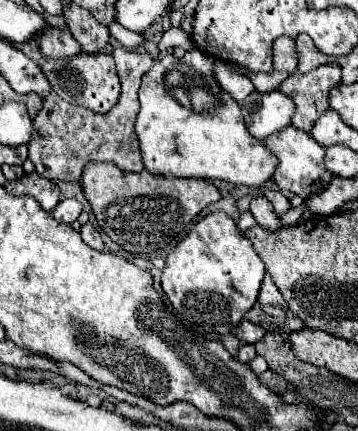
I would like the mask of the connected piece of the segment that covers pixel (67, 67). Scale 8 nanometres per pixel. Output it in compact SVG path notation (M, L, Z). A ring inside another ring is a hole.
M28 41L28 43L16 45L16 47L40 65L46 79L52 85L52 91L56 91L60 97L64 97L64 101L92 109L94 113L106 113L110 107L116 105L116 101L120 97L120 79L116 75L114 59L110 53L94 53L94 55L80 53L78 57L66 59L66 61L42 61L36 41Z

